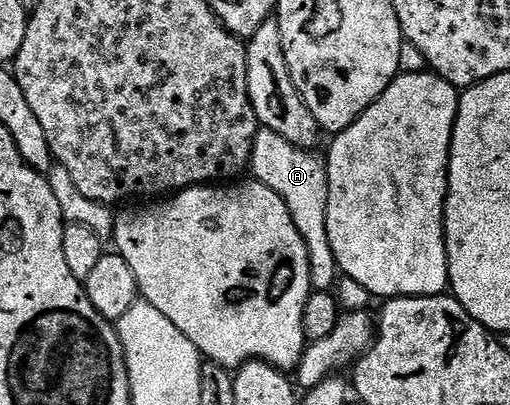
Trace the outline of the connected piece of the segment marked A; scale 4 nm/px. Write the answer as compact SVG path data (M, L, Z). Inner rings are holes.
M260 127L253 142L249 172L254 179L269 186L269 190L273 190L285 202L293 218L293 226L297 226L297 234L305 238L305 246L309 250L312 289L316 292L330 292L336 287L335 279L340 279L341 273L333 258L333 246L329 246L327 162L322 155L315 155L319 154L293 146L293 142L285 142L281 134L273 134L273 130Z

